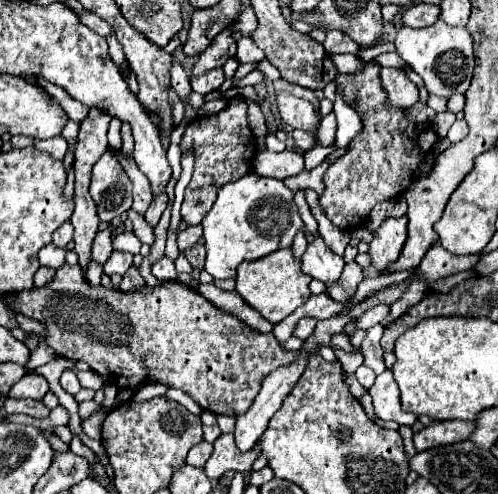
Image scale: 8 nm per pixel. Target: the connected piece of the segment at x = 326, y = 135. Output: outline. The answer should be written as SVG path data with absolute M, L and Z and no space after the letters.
M335 114L323 118L323 124L319 126L319 146L331 146L331 140L335 138Z

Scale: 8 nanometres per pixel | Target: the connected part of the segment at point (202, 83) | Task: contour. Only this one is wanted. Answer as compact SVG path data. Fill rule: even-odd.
M215 68L211 72L205 72L203 76L195 76L195 80L191 80L191 86L193 86L193 92L197 94L209 94L213 90L219 90L223 80L225 80L223 68Z

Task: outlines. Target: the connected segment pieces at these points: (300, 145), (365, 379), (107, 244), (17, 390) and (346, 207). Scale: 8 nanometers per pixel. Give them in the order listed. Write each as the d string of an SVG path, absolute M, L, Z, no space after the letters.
M300 130L293 131L293 139L296 147L302 152L307 152L315 146L314 135L307 131L305 131L305 137L300 137L301 135Z
M359 366L357 372L355 372L355 376L357 376L357 380L361 382L361 386L365 390L369 390L373 386L373 382L375 382L375 372L371 368L367 368L367 366Z
M107 228L107 230L97 232L95 242L93 242L93 252L91 252L93 260L95 260L95 262L99 262L99 264L105 264L105 260L107 260L107 256L111 256L111 252L113 252L111 230Z
M25 374L9 392L11 398L33 398L41 400L47 394L49 386L41 374Z
M371 60L365 62L363 70L335 78L335 90L343 94L345 104L349 104L363 122L363 130L349 142L347 152L329 164L323 178L325 192L319 202L327 218L341 230L359 226L375 204L404 194L413 182L413 172L424 159L419 140L437 140L435 130L427 128L431 124L415 124L405 116L405 110L385 104L387 92L383 92L379 70L381 66Z

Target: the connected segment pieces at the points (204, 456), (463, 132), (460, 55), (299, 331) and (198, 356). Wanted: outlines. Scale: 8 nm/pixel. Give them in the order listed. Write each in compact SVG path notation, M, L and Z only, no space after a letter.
M199 442L191 452L189 452L189 456L187 456L187 464L191 464L191 466L205 466L205 462L209 460L209 456L211 456L211 452L213 452L213 444L209 444L209 442Z
M455 120L455 124L449 128L447 138L449 138L451 142L459 142L459 140L463 140L463 138L467 136L467 132L469 132L469 128L467 128L465 120Z
M437 20L433 26L427 28L407 28L403 26L397 32L395 38L397 54L423 78L425 88L431 94L449 98L451 94L465 94L471 76L473 76L473 66L475 66L475 56L473 56L473 40L467 28L463 26L449 26L443 20Z
M301 318L301 320L297 322L295 330L293 330L293 336L295 336L295 338L305 340L305 338L315 330L315 324L317 324L317 320L315 320L315 318Z
M65 264L57 270L53 282L47 286L19 292L13 306L23 316L45 324L47 342L57 356L69 358L73 362L87 362L97 374L105 378L107 384L131 390L151 378L155 382L181 388L203 410L211 410L215 414L239 416L247 412L259 392L263 378L275 368L291 364L297 358L297 352L285 352L271 332L261 334L249 328L245 322L229 312L215 308L199 292L189 290L181 282L165 282L157 288L143 286L137 292L121 292L103 286L93 288L87 280L83 280L79 266Z

